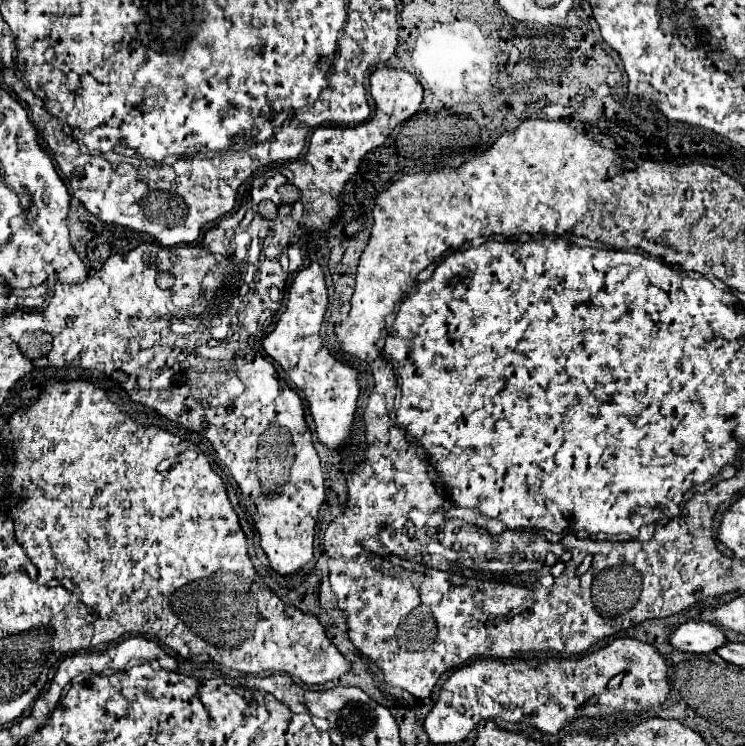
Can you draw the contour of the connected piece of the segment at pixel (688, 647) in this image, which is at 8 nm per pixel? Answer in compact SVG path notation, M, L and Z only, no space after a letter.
M689 620L689 622L681 624L669 636L669 644L675 650L695 652L695 654L713 652L719 646L723 646L725 642L727 642L727 638L723 636L721 628L717 628L711 622L697 622L697 620Z

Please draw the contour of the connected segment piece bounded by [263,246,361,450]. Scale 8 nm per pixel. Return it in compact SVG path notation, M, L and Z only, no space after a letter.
M307 246L307 250L311 262L293 276L287 298L287 310L281 314L275 330L263 340L263 350L287 372L291 382L305 394L305 400L309 402L309 410L317 426L319 442L327 448L341 450L351 438L351 424L361 392L359 370L337 360L319 336L329 298L325 274L317 262L315 250L311 246Z

